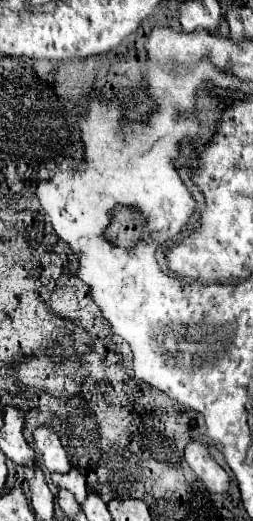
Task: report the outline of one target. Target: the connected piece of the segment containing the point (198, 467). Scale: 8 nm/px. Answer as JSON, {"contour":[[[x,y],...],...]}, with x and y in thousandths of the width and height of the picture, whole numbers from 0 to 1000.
{"contour":[[[751,846],[727,862],[727,877],[743,885],[743,893],[759,896],[759,904],[775,908],[775,916],[846,946],[893,946],[909,916],[901,908],[838,881],[838,873],[822,869],[822,858],[806,850],[783,846]]]}

